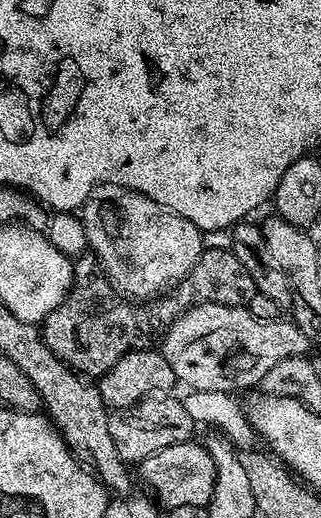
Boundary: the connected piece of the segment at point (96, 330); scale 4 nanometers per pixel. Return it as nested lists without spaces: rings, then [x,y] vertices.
[[[86,252],[73,262],[73,286],[63,304],[59,304],[59,308],[55,308],[55,312],[40,323],[41,338],[51,353],[69,369],[97,380],[124,354],[146,349],[157,325],[159,330],[162,323],[172,319],[175,314],[175,310],[169,306],[157,306],[154,310],[149,308],[148,305],[134,304],[122,298],[101,273],[97,257],[92,252]]]

